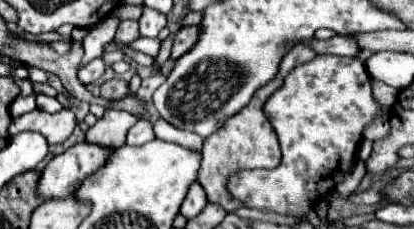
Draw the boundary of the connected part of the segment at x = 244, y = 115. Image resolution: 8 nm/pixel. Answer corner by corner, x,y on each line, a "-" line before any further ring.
298,46
298,48
292,48
290,54
286,54
280,62
280,70
276,74
276,78
270,80
270,84
262,86
254,98
250,100
250,104
246,108
242,108
238,114
234,114
220,130
216,130
212,136
208,136
204,140
204,148
202,148
202,166
198,170
198,182
202,184
202,188
206,190
206,196
208,196
208,202
216,202
220,204
226,212
232,212
236,208
240,208
242,204
238,200
234,200
228,192
226,192
226,180
232,172
236,170
242,170
242,168
274,168
280,164
282,160
282,152
280,152
280,146
278,146
278,136
274,134
274,128
270,126
270,122
266,120
264,112
262,112
262,106
264,102
268,100
270,94
274,94
284,78
298,66
298,64
306,64
310,60
316,58
316,52
312,48
306,48
306,46

